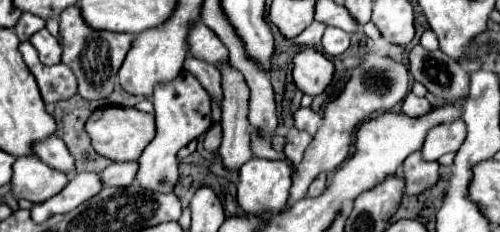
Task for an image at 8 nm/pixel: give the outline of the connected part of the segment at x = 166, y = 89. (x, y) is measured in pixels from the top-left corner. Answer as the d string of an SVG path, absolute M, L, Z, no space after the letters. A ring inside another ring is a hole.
M182 69L180 75L176 79L172 79L170 83L158 83L154 87L152 103L154 103L154 111L156 111L154 113L156 137L150 141L150 145L144 149L144 153L138 159L140 169L138 169L136 181L154 193L168 193L174 189L174 185L178 181L176 153L184 145L188 145L192 139L198 139L200 135L204 135L208 131L208 127L212 125L210 95L198 83L198 79L194 79L192 75L188 75L186 69Z

